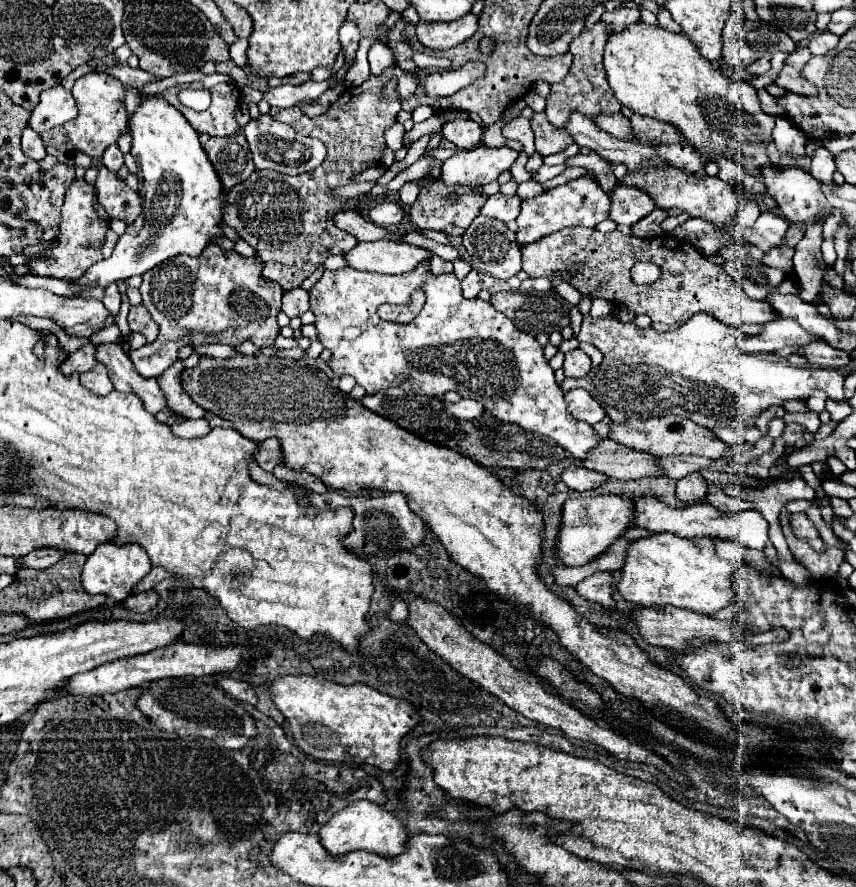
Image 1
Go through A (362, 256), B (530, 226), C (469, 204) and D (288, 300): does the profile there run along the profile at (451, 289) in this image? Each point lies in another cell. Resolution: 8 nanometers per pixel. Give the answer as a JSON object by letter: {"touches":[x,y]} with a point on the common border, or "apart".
{"A":{"touches":[386,273]},"B":"apart","C":"apart","D":{"touches":[309,300]}}

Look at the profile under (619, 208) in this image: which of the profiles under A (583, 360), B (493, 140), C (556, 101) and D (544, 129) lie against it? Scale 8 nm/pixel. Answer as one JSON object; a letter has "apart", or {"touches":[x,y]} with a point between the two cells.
{"A":"apart","B":"apart","C":"apart","D":"apart"}

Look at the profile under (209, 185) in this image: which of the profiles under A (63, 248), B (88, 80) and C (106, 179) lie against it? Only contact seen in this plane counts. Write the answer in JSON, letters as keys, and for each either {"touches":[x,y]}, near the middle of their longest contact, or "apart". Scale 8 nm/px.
{"A":{"touches":[86,270]},"B":{"touches":[127,121]},"C":{"touches":[140,210]}}

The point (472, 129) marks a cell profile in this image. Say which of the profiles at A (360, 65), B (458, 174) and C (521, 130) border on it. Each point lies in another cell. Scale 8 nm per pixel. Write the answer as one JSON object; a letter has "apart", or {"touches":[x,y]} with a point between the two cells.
{"A":"apart","B":{"touches":[467,149]},"C":"apart"}

